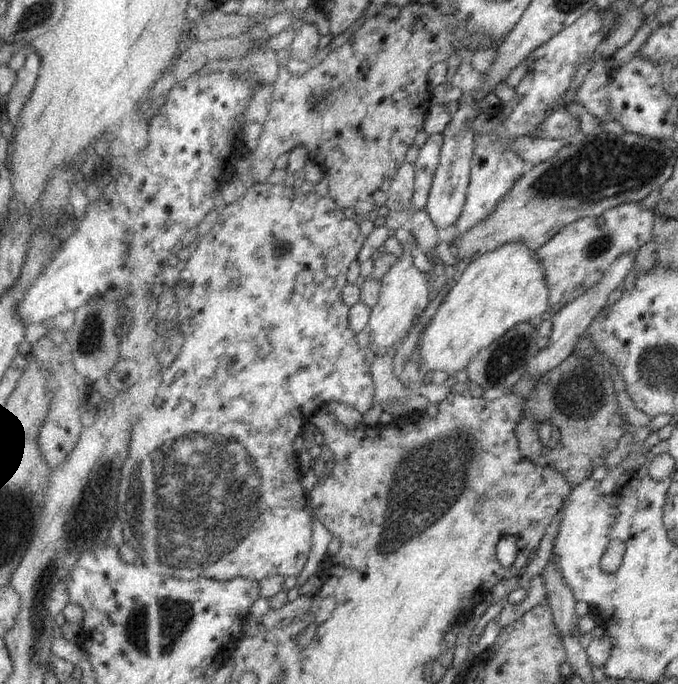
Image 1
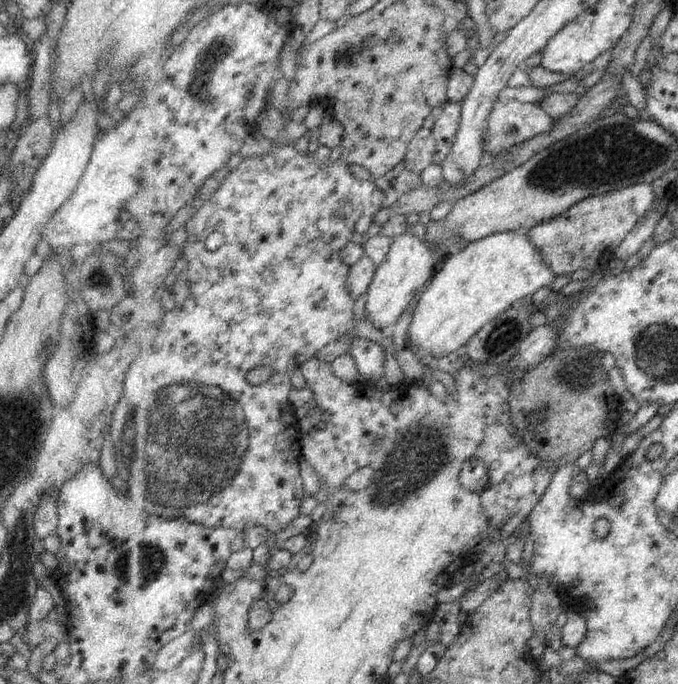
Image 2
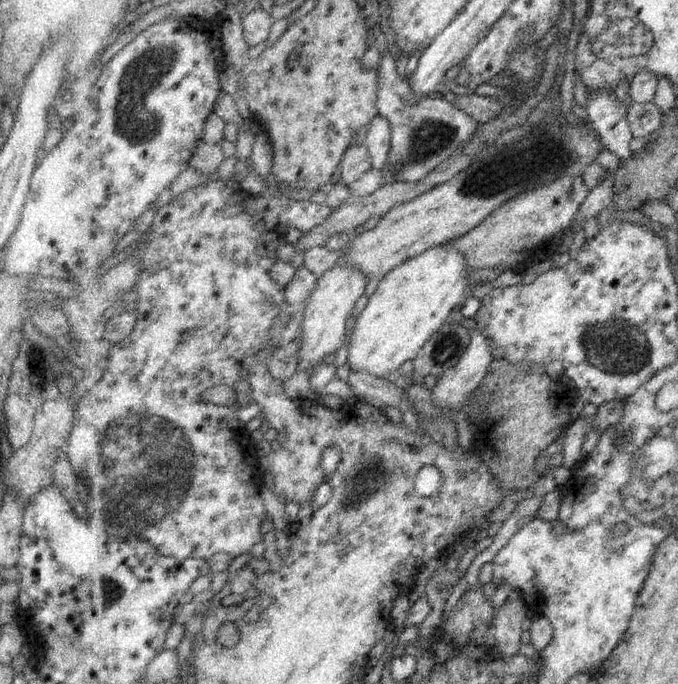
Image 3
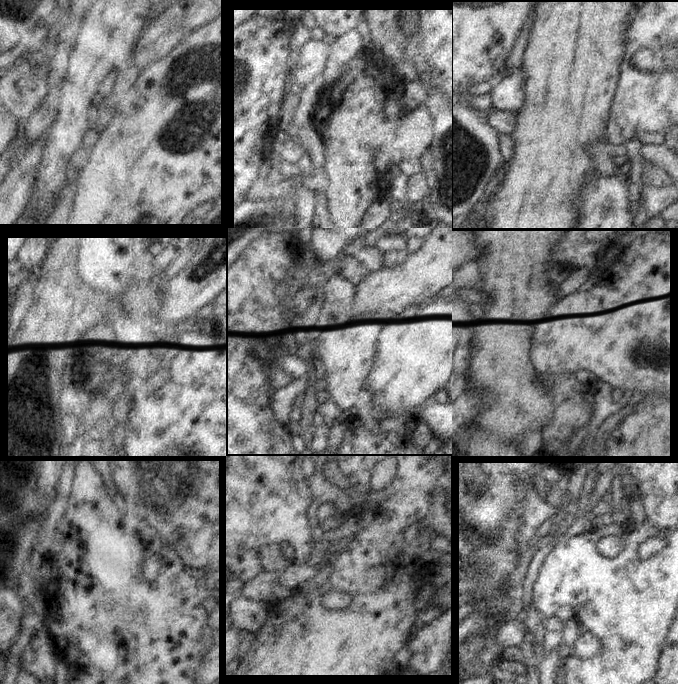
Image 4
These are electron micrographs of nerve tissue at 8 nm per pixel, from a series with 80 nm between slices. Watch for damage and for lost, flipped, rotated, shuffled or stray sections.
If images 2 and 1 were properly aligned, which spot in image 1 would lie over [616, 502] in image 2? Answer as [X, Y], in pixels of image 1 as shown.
[628, 521]

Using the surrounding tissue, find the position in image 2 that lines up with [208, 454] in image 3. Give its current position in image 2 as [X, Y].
[254, 432]

